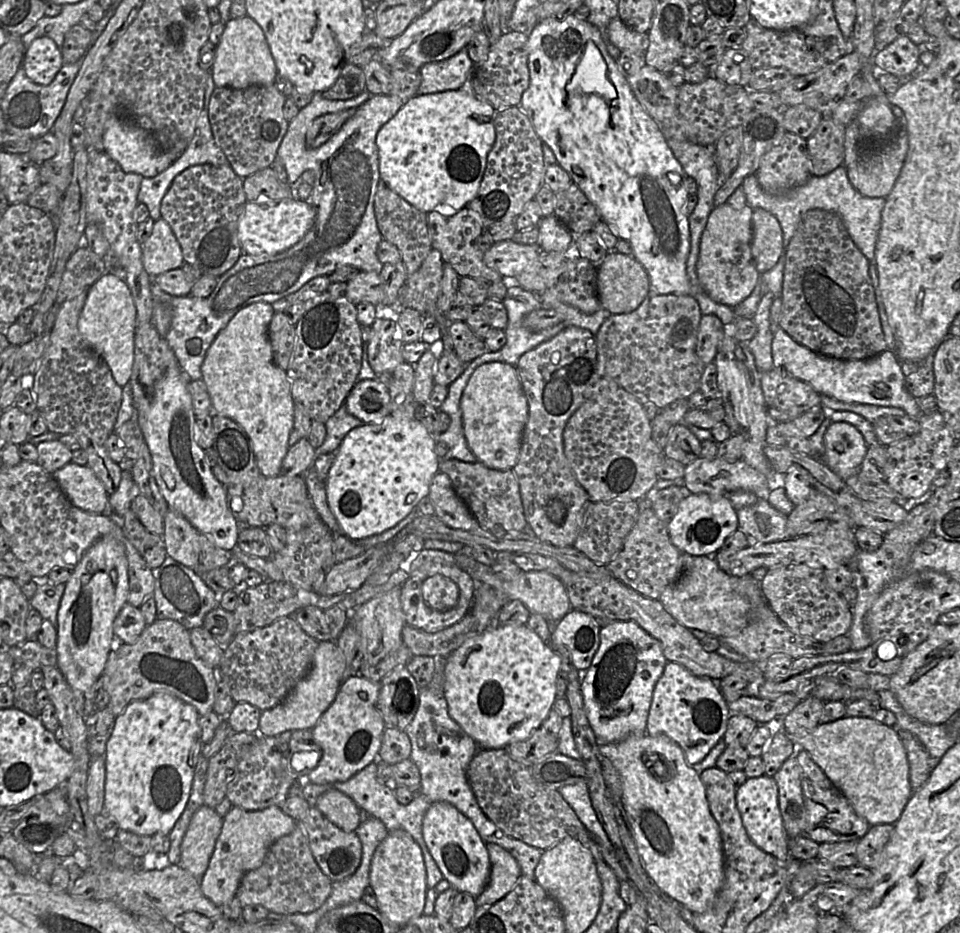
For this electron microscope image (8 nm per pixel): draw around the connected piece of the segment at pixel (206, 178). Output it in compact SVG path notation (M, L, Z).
M194 165L174 178L162 199L161 218L175 234L184 262L203 274L221 276L243 253L237 235L238 219L247 202L243 184L243 179L229 165Z

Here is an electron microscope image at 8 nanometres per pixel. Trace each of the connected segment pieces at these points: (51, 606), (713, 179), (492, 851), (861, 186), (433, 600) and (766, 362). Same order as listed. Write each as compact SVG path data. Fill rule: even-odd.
M33 577L38 585L36 593L30 599L30 605L39 611L42 618L49 620L53 626L58 625L58 609L66 583L55 583L45 577Z
M668 139L666 140L669 147L671 148L675 158L683 167L687 176L695 179L698 185L698 203L689 215L689 230L690 230L690 252L688 255L686 268L687 275L691 285L700 284L697 277L697 261L700 254L700 242L702 233L706 227L710 213L714 209L714 198L716 192L720 186L720 177L718 175L715 155L714 155L714 146L702 146L699 144L694 144L691 142L681 141L678 139Z
M486 843L490 858L491 872L487 886L476 897L476 906L494 904L505 897L522 875L516 859L504 848L494 843Z
M857 121L845 128L844 167L852 186L863 196L886 198L892 191L904 165L909 148L906 126L899 126L895 134L886 141L863 137Z
M423 565L419 569L427 570L421 585L421 593L425 602L432 608L446 611L453 608L459 599L459 587L449 577L432 572L431 565Z
M764 292L756 313L752 318L757 328L755 336L747 342L747 345L754 356L755 364L760 373L769 371L773 366L772 341L773 331L770 325L770 308L774 301L770 292Z

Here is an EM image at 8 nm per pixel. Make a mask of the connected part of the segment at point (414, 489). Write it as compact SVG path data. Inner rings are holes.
M392 414L348 432L325 485L329 507L349 538L366 538L394 527L429 495L432 479L440 471L435 445L420 420Z

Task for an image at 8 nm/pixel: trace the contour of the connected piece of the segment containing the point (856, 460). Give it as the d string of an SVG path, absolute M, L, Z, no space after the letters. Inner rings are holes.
M837 421L824 435L822 461L841 479L858 472L868 450L862 433L852 424Z

